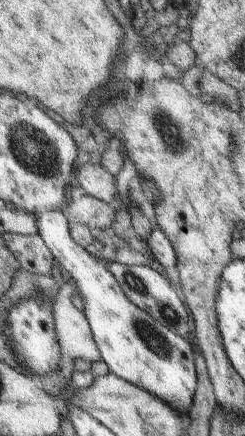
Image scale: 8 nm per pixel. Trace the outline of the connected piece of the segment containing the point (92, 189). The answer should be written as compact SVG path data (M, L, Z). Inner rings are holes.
M86 164L80 168L77 178L88 195L109 203L116 202L118 196L116 175L108 172L104 166Z

